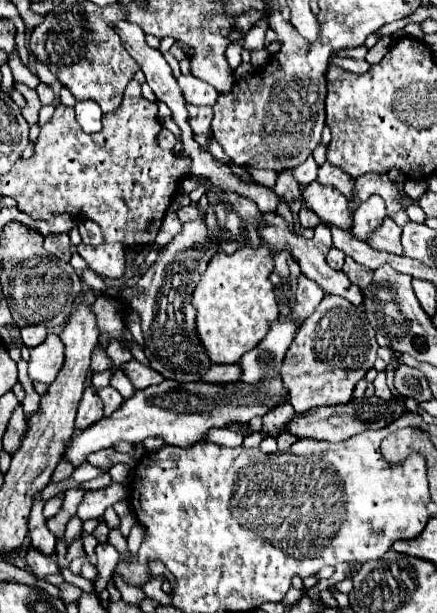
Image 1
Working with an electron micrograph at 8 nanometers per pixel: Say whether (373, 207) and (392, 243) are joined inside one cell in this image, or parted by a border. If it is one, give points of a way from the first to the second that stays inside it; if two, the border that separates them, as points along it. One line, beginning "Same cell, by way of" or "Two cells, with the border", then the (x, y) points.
Two cells, with the border (368, 242), (371, 233), (375, 232), (376, 228), (381, 227), (383, 221), (388, 216)

